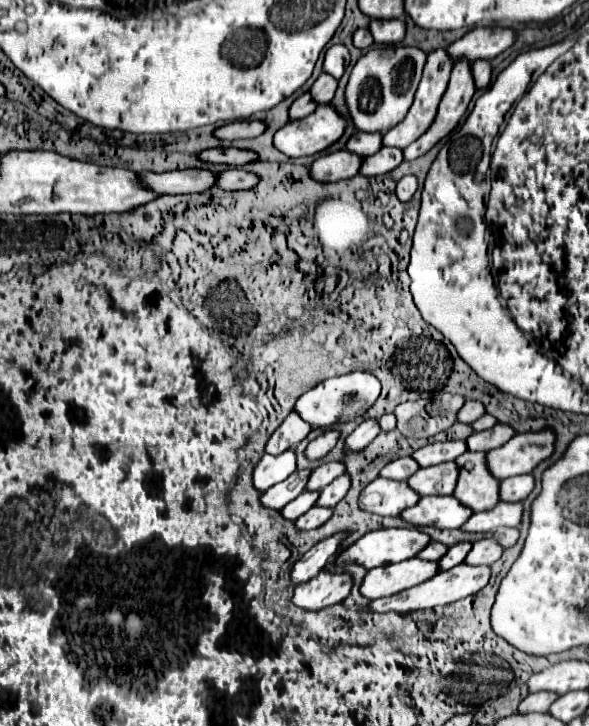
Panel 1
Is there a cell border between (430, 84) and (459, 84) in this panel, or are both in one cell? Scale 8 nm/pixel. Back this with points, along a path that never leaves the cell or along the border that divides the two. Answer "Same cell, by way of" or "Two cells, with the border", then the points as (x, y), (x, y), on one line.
Two cells, with the border (402, 150), (406, 146), (412, 145), (432, 125), (442, 96), (448, 87), (453, 63)

